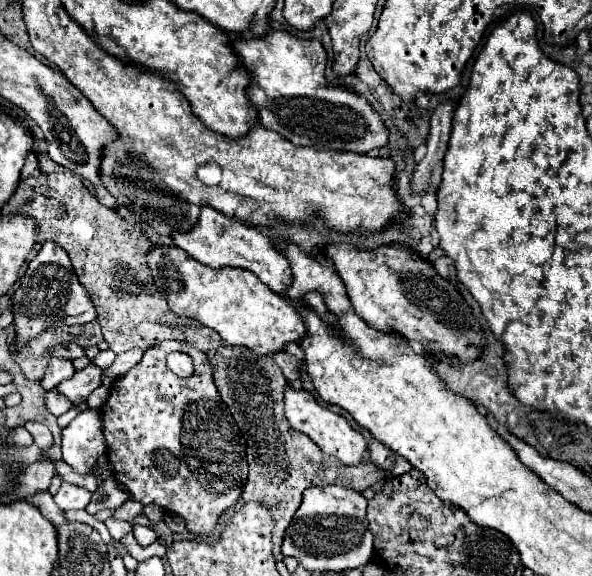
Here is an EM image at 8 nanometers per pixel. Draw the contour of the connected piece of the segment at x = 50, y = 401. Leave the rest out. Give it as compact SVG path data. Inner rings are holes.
M51 389L51 393L47 391L47 395L45 395L45 407L47 407L49 413L53 413L55 417L59 417L59 415L67 413L73 407L73 403L67 397L63 399L61 393L57 393L57 389Z

